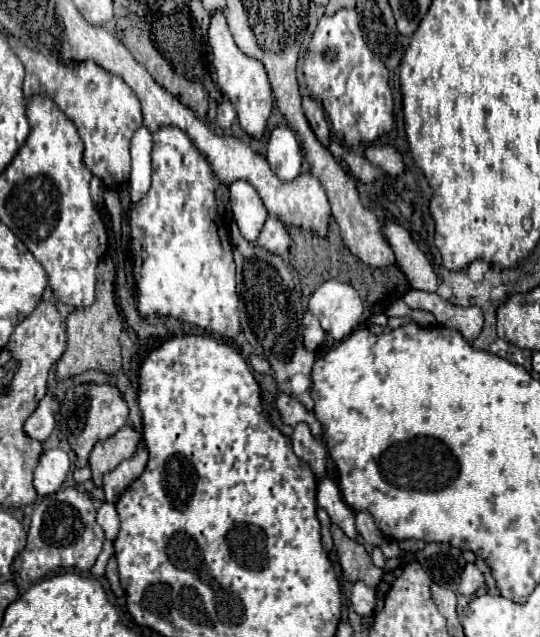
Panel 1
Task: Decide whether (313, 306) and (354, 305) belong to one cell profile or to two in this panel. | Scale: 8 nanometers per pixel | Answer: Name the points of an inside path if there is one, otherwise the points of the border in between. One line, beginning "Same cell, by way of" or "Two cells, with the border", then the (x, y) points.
Same cell, by way of (332, 313)

